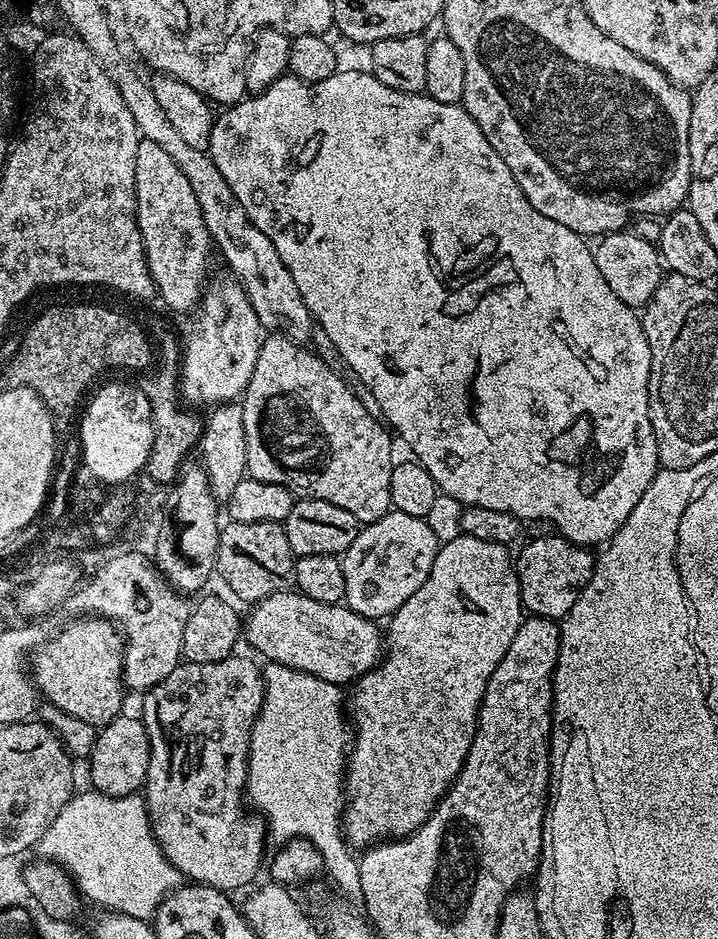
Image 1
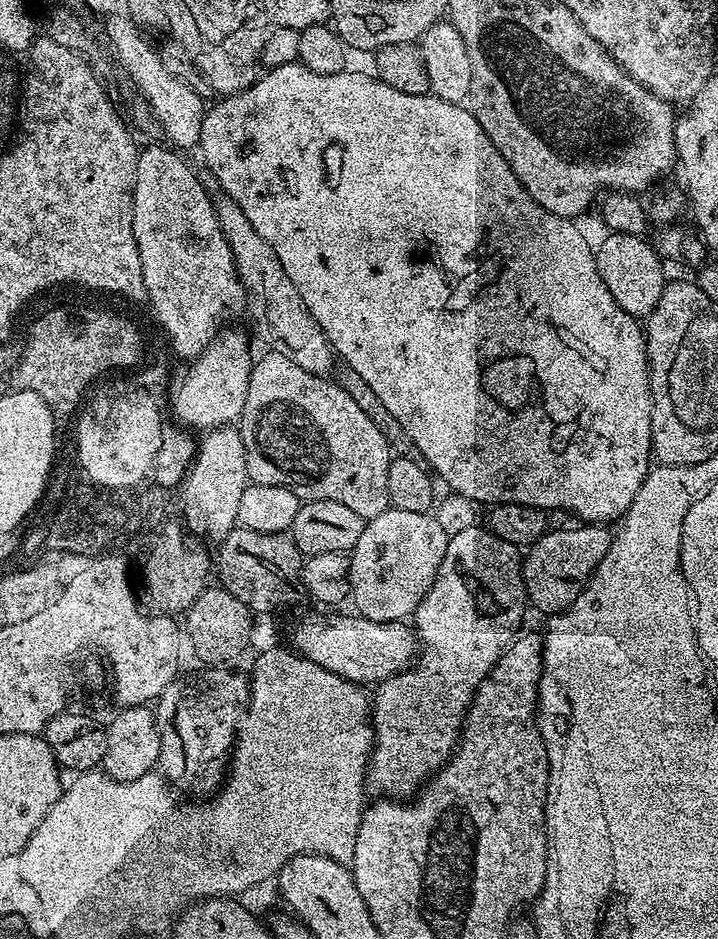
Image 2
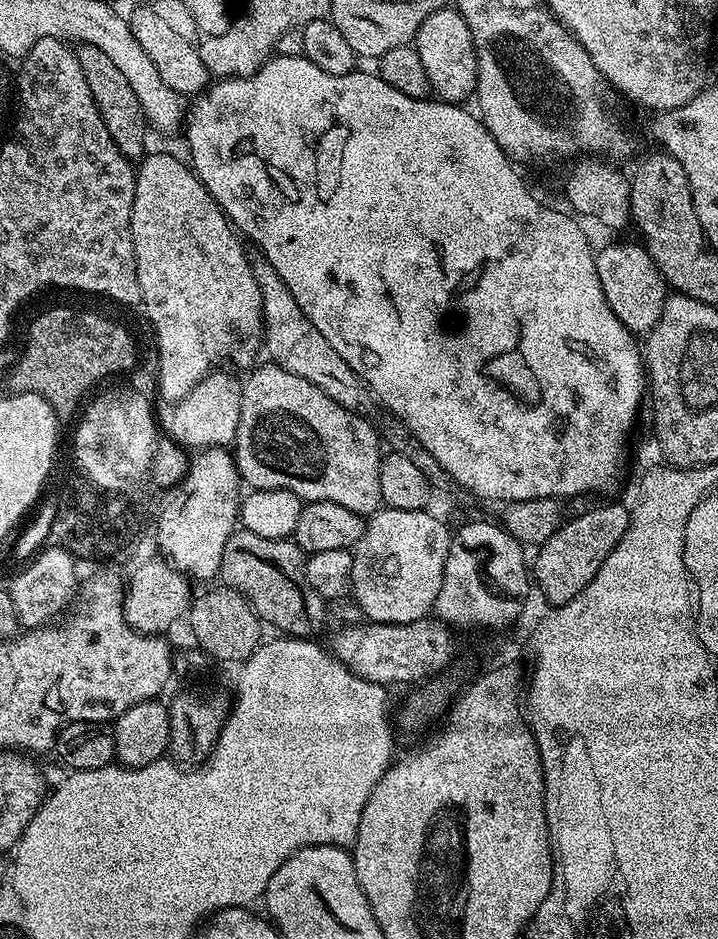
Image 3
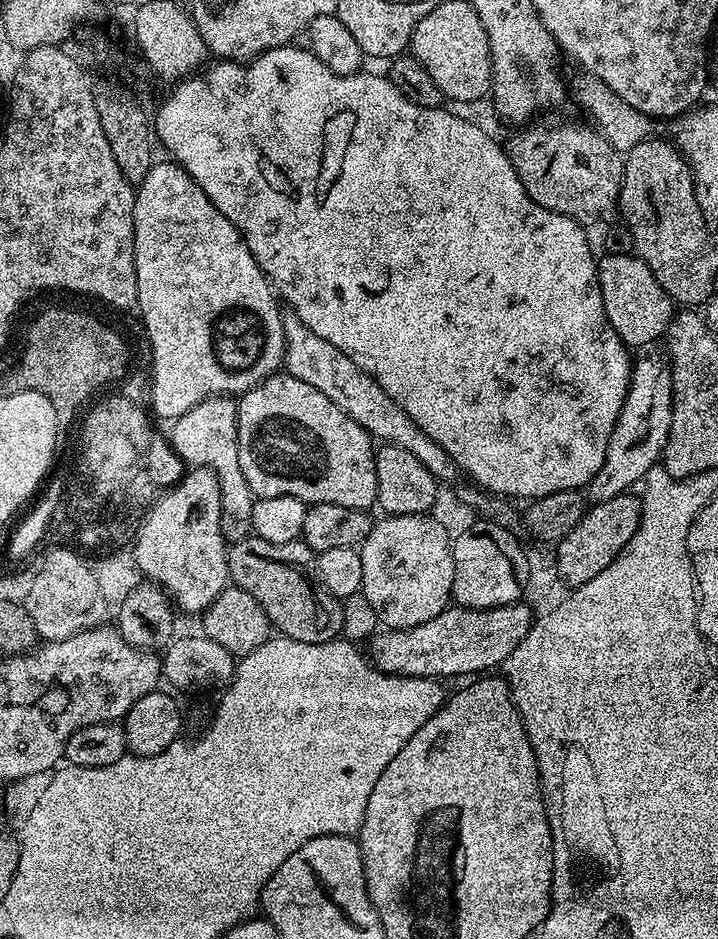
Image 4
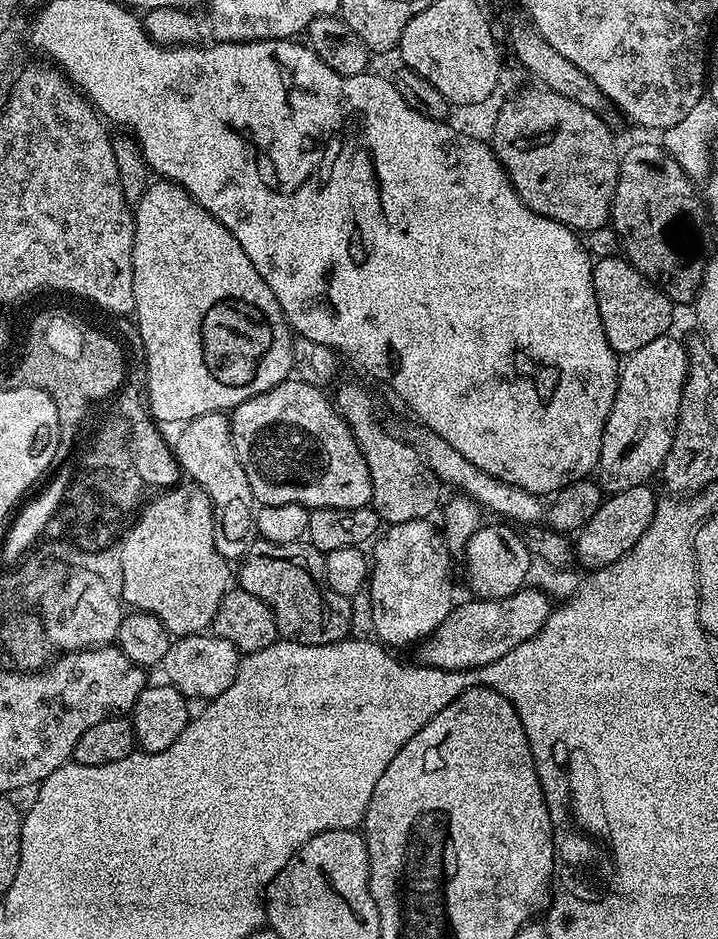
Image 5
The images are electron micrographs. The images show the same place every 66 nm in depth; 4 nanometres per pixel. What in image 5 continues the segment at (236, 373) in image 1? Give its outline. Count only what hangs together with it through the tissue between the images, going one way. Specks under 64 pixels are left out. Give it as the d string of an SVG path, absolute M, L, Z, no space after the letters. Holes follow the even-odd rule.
M211 412L205 416L199 416L196 420L189 420L179 429L180 432L174 439L174 451L176 461L180 463L180 471L188 476L195 487L201 488L210 498L212 513L214 514L214 546L218 554L222 554L229 562L243 560L250 546L258 539L256 531L256 509L258 501L250 490L250 478L246 478L246 470L242 470L242 462L238 462L238 454L234 450L232 441L232 422L225 413Z

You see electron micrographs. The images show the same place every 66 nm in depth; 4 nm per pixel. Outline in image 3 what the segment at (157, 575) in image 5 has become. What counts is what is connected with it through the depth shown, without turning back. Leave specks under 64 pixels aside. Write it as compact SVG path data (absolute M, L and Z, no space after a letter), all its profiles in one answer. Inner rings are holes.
M205 448L191 461L184 481L177 484L160 512L156 540L178 572L196 580L215 581L222 566L222 550L238 528L242 481L235 455L228 448Z

